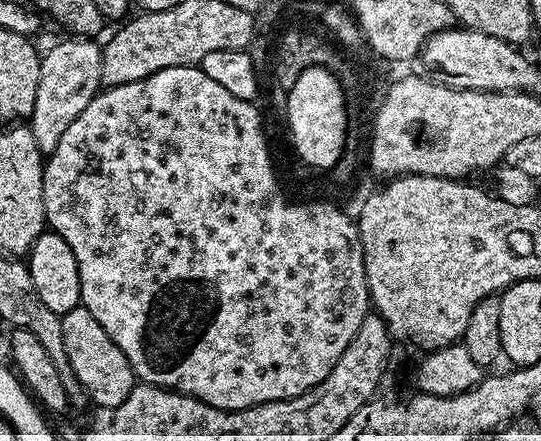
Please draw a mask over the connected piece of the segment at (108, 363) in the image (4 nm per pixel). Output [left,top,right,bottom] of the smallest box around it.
[61,304,136,408]

